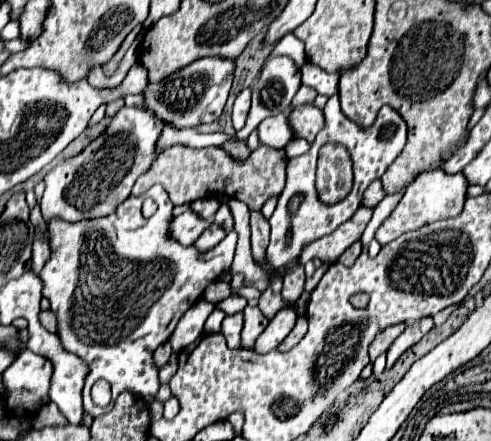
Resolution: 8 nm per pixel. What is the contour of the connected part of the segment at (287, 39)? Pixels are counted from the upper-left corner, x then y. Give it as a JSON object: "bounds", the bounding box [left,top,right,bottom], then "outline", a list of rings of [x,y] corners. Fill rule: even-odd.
{"bounds":[270,34,306,66],"outline":[[[286,34],[280,42],[278,42],[278,46],[274,48],[274,52],[270,54],[270,58],[272,56],[276,56],[276,54],[280,54],[280,56],[288,56],[288,58],[292,58],[298,66],[302,66],[304,62],[306,62],[306,52],[304,52],[304,44],[294,36],[294,34]]]}

